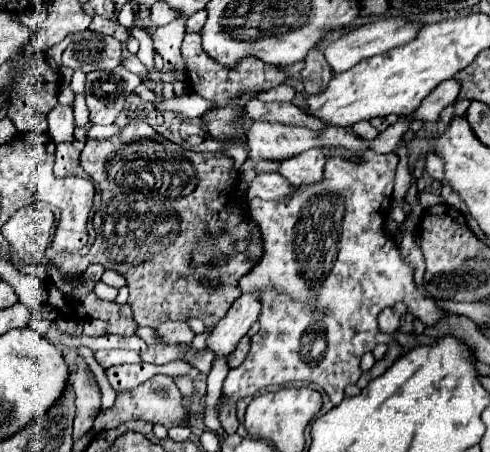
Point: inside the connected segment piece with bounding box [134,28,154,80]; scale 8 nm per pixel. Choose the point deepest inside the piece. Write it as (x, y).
(145, 55)

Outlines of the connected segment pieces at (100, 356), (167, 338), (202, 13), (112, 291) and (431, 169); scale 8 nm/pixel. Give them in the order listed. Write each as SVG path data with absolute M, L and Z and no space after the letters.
M99 350L94 352L94 358L105 369L118 364L142 362L139 353L132 350Z
M164 322L156 328L158 340L164 336L164 344L177 345L179 343L191 343L195 334L188 328L186 322Z
M202 8L186 20L186 32L200 32L200 28L204 26L204 20L206 20L206 10Z
M102 281L96 284L94 292L100 299L106 301L114 301L118 295L118 289L108 286Z
M428 154L426 156L426 172L434 178L434 180L442 180L442 176L444 176L444 162L442 162L442 158L438 158L438 156L434 156L434 154Z

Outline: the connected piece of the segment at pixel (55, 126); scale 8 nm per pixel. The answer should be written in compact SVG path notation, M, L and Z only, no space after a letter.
M58 104L48 114L48 134L56 144L60 142L72 142L74 140L74 116L72 116L72 104Z

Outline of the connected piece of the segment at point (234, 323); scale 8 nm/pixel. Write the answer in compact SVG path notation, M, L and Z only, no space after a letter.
M240 296L232 304L228 314L210 330L210 336L206 340L210 352L214 356L230 356L252 322L256 322L258 314L260 302L256 300L256 296Z

